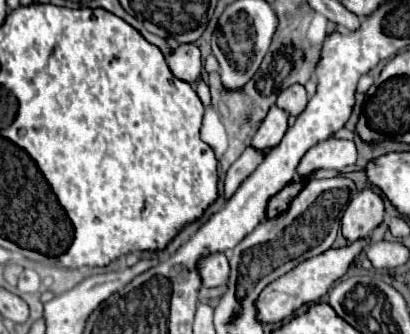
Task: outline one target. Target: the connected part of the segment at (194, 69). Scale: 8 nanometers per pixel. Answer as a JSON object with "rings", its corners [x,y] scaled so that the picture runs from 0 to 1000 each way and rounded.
{"rings":[[[437,132],[422,144],[407,168],[407,192],[417,216],[451,246],[476,246],[490,234],[490,162],[476,132]]]}

